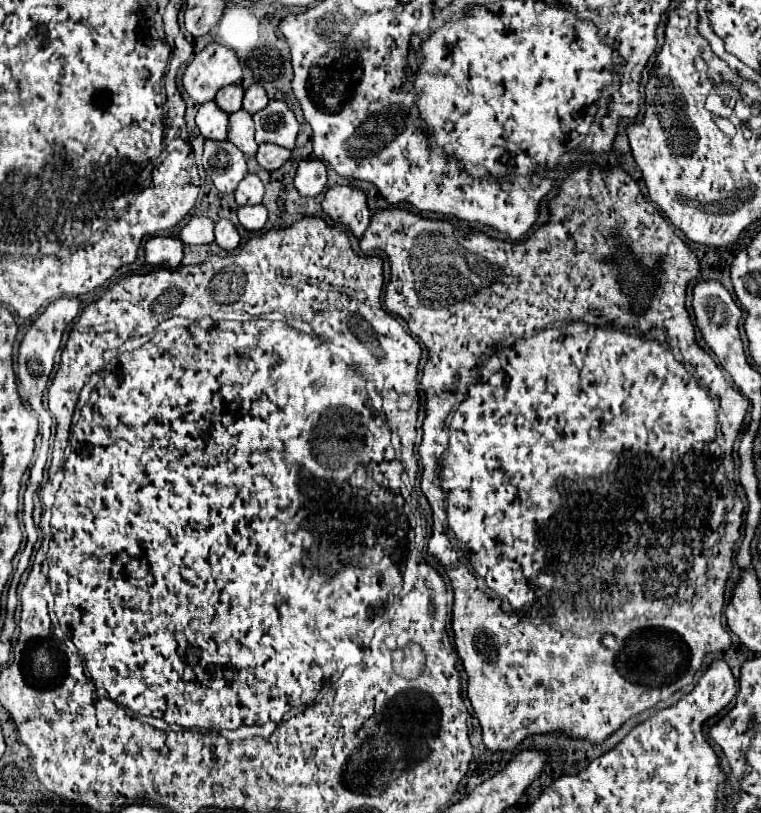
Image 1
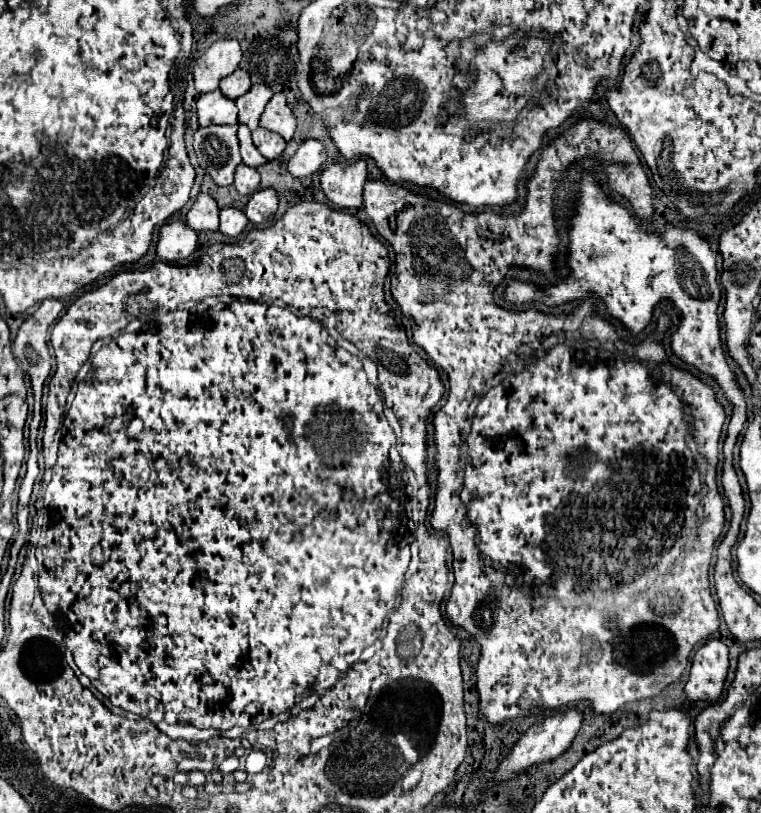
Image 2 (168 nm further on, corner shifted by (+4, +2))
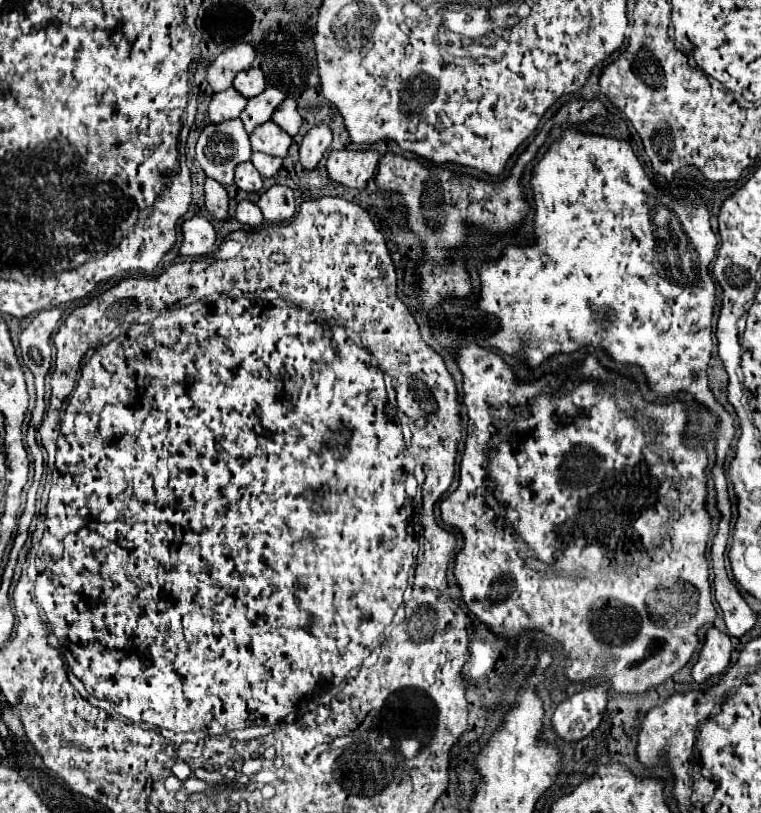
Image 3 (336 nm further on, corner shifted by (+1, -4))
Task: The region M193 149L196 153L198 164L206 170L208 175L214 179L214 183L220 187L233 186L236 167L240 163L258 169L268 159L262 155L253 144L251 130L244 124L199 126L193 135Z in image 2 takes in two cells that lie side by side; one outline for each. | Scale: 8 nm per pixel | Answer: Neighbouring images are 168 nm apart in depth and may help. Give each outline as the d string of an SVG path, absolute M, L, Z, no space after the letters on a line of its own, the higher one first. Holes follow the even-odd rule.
M239 123L234 125L199 126L193 135L193 149L196 153L198 164L214 179L220 187L233 186L236 167L242 163L237 132Z
M239 124L237 136L242 155L242 163L258 169L259 166L263 166L263 164L269 162L268 159L265 159L265 156L256 149L251 137L251 130L249 130L247 126Z

